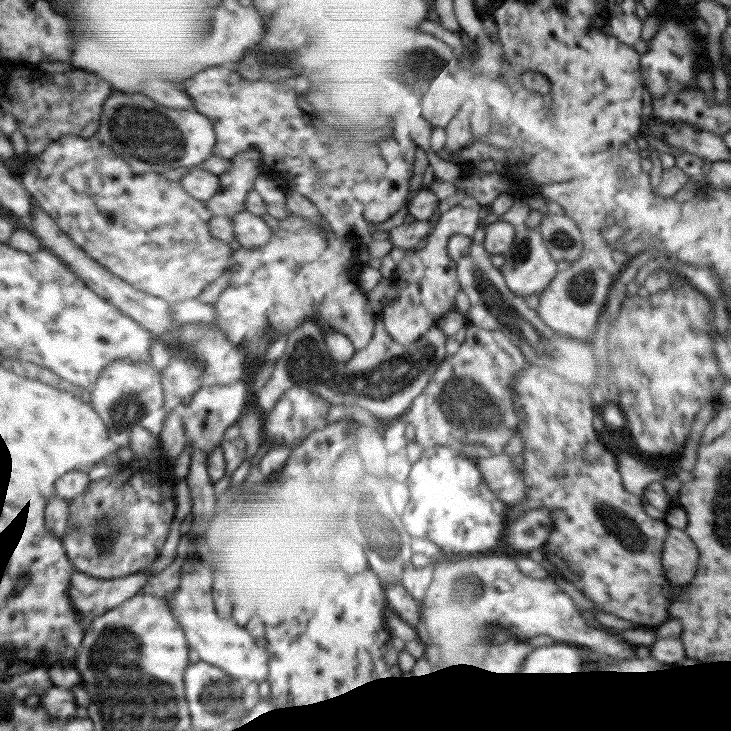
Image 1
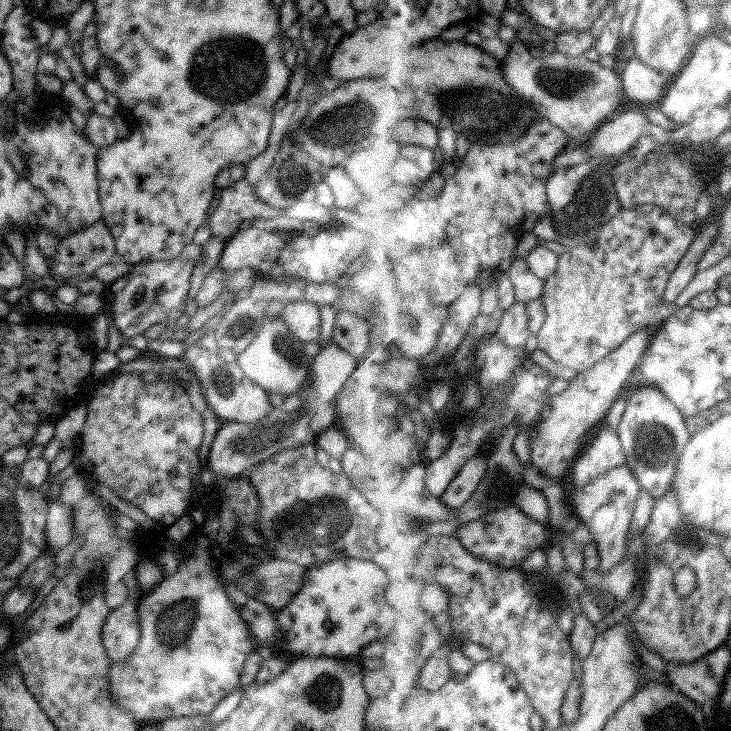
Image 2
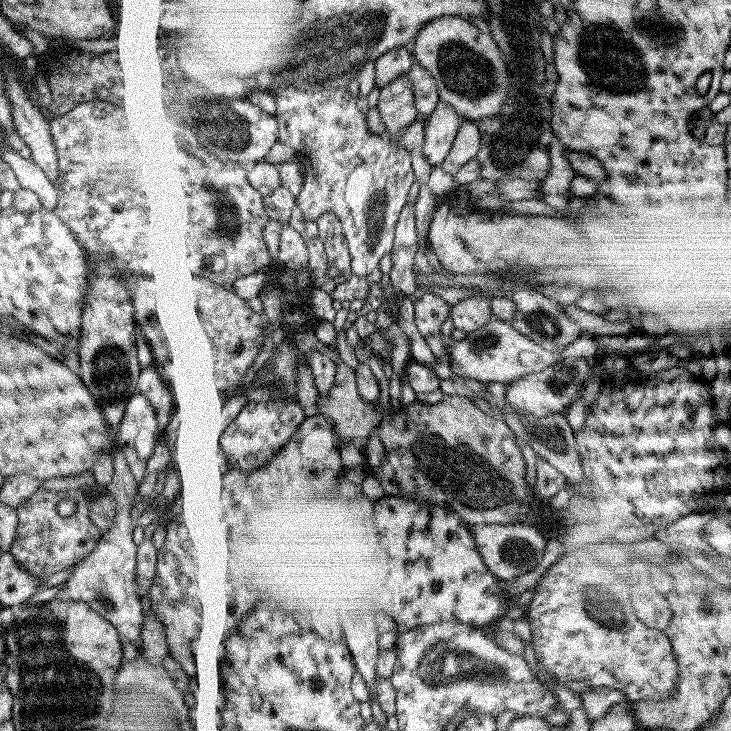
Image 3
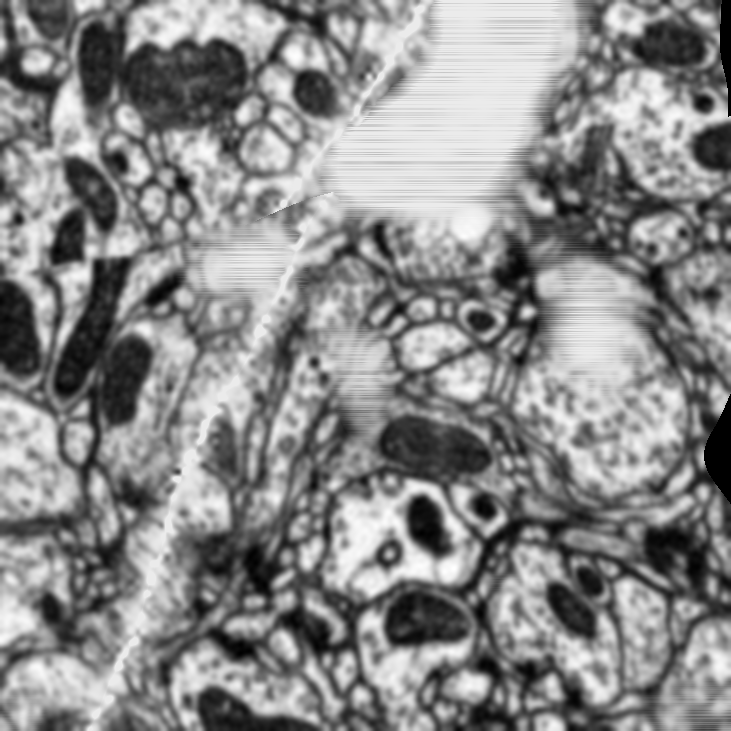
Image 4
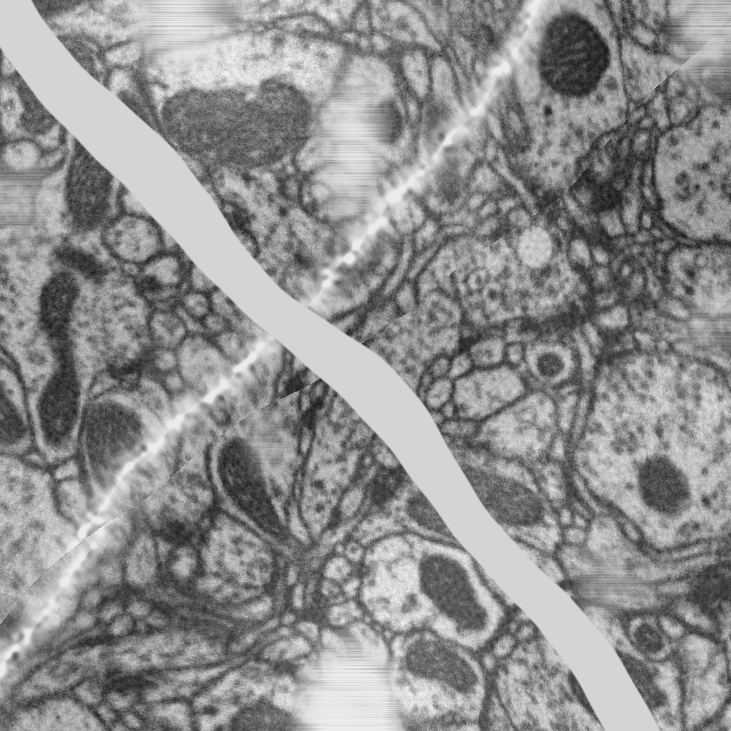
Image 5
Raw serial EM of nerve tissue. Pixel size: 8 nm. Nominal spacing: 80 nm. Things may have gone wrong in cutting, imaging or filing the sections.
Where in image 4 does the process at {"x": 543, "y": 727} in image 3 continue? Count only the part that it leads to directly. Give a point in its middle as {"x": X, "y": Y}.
{"x": 475, "y": 687}

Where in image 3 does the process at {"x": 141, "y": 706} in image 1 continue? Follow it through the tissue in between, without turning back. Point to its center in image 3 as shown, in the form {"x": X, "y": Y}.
{"x": 59, "y": 652}

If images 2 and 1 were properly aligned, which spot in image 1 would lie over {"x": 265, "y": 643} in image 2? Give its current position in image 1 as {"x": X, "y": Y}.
{"x": 542, "y": 546}

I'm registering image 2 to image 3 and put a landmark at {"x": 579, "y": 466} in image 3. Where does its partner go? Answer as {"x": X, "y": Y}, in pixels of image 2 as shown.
{"x": 207, "y": 467}

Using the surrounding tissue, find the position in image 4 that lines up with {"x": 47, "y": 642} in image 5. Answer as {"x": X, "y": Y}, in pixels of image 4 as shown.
{"x": 50, "y": 609}

